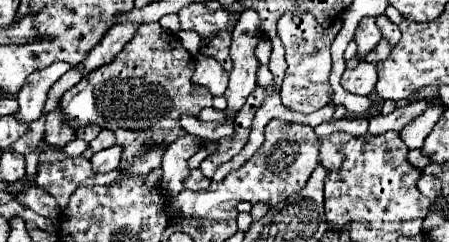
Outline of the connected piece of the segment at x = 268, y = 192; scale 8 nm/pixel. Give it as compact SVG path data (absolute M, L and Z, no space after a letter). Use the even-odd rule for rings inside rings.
M270 120L266 126L266 140L254 154L254 168L240 168L230 172L222 182L211 181L210 190L190 192L182 190L178 196L170 198L164 212L170 218L202 218L202 220L233 220L238 211L237 204L246 200L250 204L264 202L276 206L284 198L300 192L318 162L318 142L314 130L304 124L288 124L282 120Z

